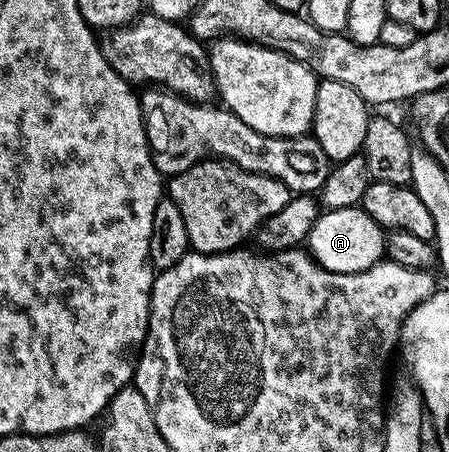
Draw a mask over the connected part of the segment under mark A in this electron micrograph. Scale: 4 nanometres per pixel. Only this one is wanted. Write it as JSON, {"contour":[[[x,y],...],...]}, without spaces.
{"contour":[[[358,206],[325,209],[310,229],[307,252],[317,264],[332,273],[358,273],[367,271],[386,256],[387,233],[367,211]]]}

